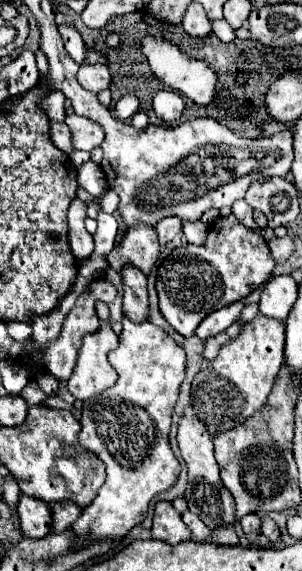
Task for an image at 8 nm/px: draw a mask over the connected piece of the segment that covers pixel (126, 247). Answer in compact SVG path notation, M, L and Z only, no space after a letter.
M136 224L126 232L122 244L106 256L106 264L118 274L122 274L122 268L126 264L132 264L148 276L158 260L158 254L160 254L160 244L156 230L146 224Z

